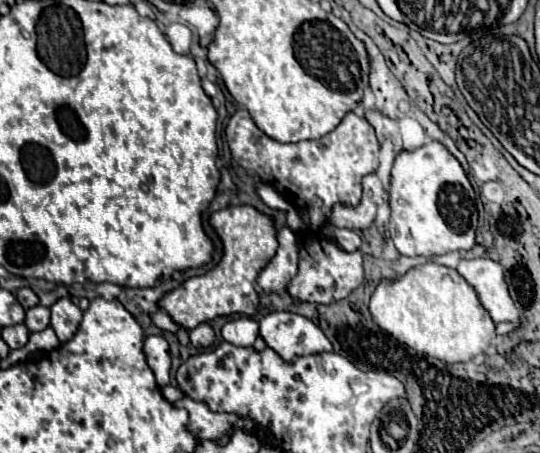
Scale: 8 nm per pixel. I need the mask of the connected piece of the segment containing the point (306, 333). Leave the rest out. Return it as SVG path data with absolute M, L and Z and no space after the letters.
M270 312L260 320L260 336L286 362L294 356L330 352L332 342L312 320L292 312Z

